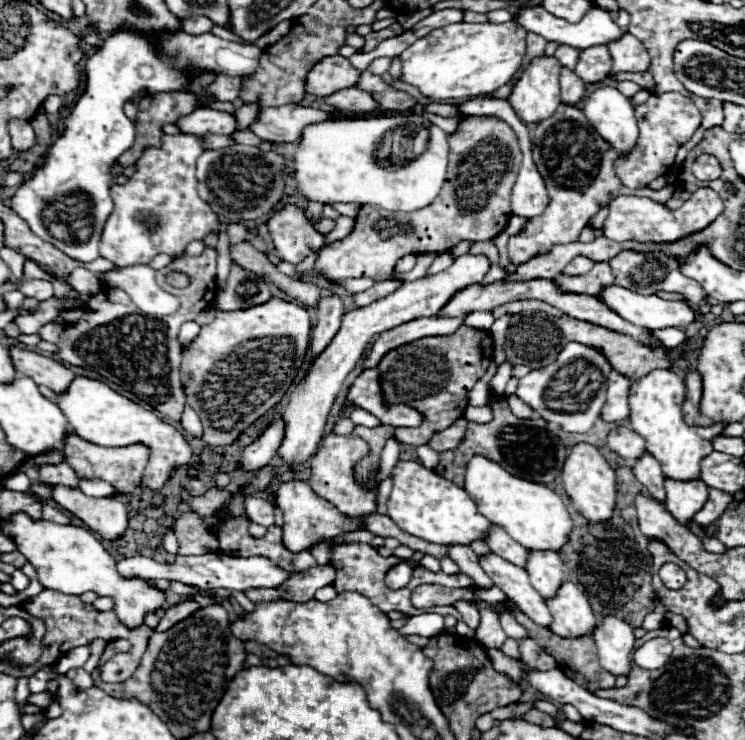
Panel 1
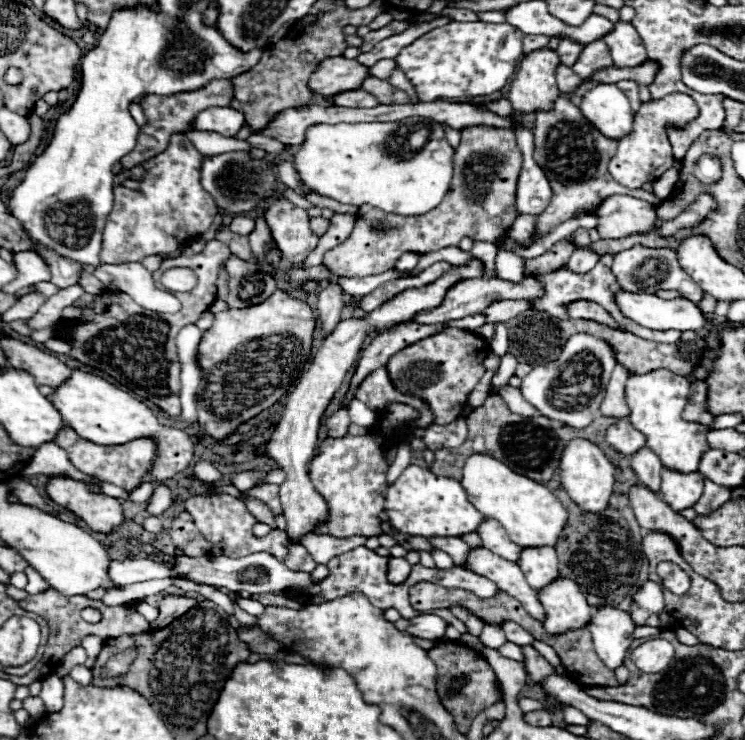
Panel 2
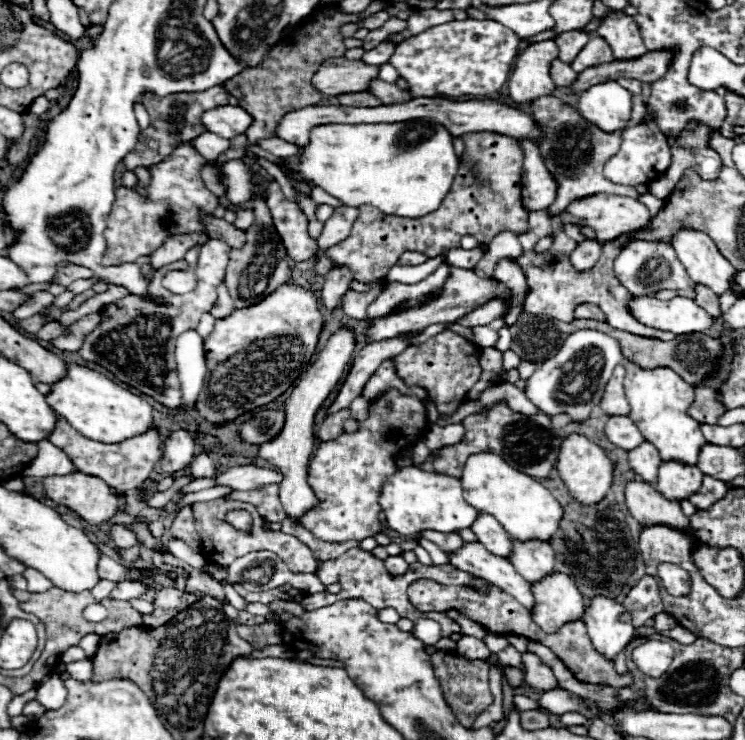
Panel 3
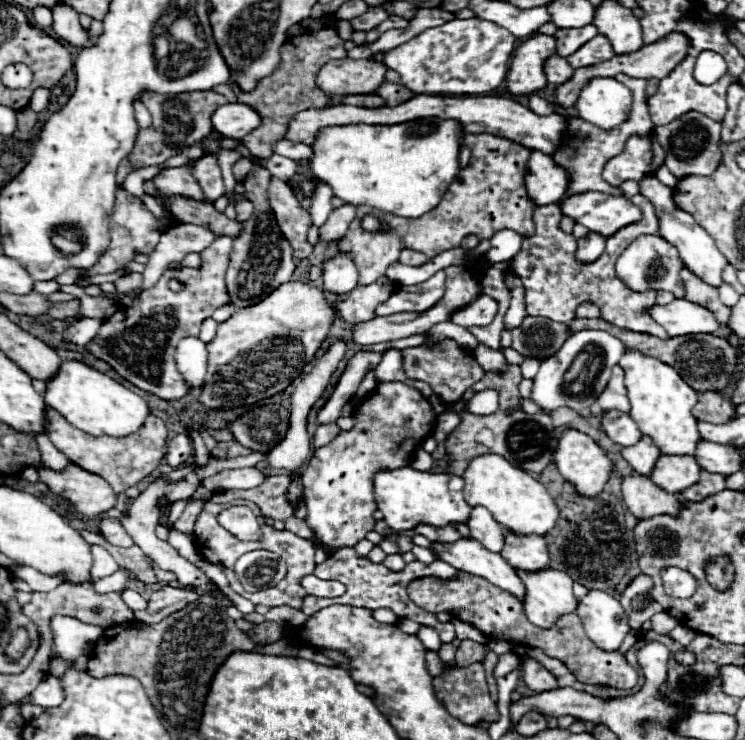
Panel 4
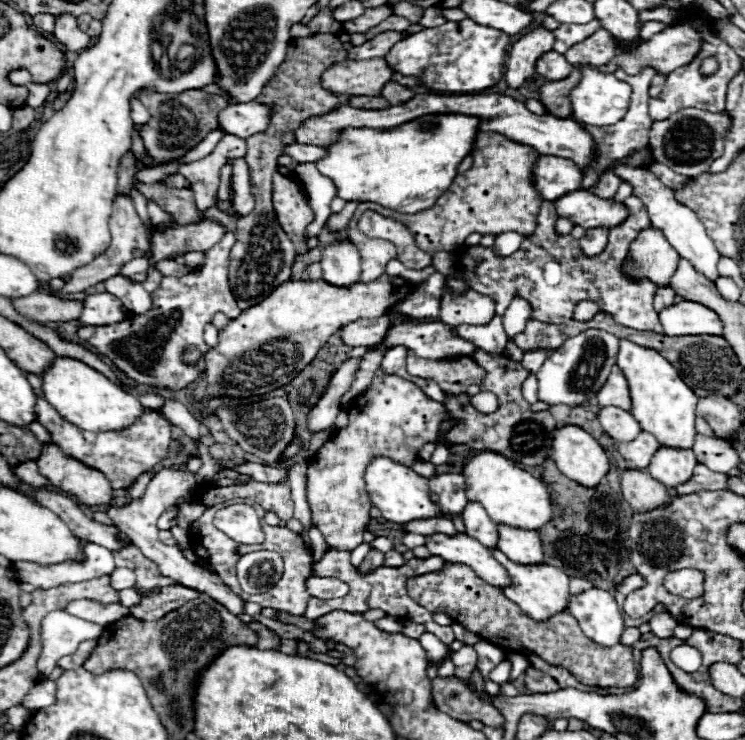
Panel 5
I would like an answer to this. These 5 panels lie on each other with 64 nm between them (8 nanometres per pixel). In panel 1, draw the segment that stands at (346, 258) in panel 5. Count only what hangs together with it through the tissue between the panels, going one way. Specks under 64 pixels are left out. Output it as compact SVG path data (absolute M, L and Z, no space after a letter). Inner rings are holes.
M332 294L328 298L320 298L318 322L316 322L316 328L312 328L312 332L310 332L310 346L308 346L310 348L308 350L310 352L310 364L332 342L332 338L340 330L342 314L344 314L344 306L336 294Z

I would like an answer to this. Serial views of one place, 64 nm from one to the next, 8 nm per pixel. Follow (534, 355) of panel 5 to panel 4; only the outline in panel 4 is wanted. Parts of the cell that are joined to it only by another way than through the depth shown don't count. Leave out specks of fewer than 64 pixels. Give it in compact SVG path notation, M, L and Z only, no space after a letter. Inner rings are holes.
M526 358L520 364L520 372L522 372L524 378L534 378L536 372L538 372L538 368L540 368L540 360L536 360L536 358Z

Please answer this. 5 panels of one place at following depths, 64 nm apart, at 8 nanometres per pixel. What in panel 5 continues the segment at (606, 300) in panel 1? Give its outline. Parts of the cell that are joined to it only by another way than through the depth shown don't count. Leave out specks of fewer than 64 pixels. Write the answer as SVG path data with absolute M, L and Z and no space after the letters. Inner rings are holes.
M676 302L658 312L658 318L668 336L722 336L722 322L716 312L698 302Z

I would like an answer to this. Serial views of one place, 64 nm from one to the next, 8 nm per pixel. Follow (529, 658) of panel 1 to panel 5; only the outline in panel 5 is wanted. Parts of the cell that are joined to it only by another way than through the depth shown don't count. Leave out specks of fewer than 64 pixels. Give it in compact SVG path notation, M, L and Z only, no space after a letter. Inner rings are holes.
M530 666L530 668L524 672L524 684L526 684L526 688L528 688L532 694L560 690L558 682L556 682L552 676L536 670L534 666Z

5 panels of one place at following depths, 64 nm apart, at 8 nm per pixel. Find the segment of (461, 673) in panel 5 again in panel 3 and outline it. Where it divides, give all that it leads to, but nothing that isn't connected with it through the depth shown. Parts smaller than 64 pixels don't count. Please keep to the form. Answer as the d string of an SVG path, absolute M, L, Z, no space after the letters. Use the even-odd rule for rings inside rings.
M462 636L458 640L458 648L460 650L458 654L464 656L464 658L470 658L470 660L486 660L490 650L486 648L486 644L478 638L472 638L472 636Z

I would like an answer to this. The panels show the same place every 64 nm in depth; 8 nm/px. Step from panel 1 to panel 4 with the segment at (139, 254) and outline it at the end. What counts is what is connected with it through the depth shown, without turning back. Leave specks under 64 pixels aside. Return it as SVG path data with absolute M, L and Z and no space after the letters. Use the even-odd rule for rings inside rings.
M190 160L186 166L180 168L164 168L158 176L154 176L156 190L166 196L186 196L186 198L196 198L198 202L206 202L200 184L190 172L194 162L196 160ZM124 188L118 190L116 194L116 202L114 202L114 210L112 210L112 216L110 216L110 246L108 250L100 256L98 264L94 268L88 270L86 276L82 278L90 278L94 274L110 274L110 272L116 272L120 268L124 268L128 262L134 260L134 254L150 254L156 244L160 242L160 236L170 228L170 220L172 220L172 226L178 224L178 218L172 216L172 212L168 210L168 204L162 200L162 198L156 198L156 202L162 206L162 218L154 218L154 214L144 206L142 200L138 200L136 196L132 196L130 192L126 192Z

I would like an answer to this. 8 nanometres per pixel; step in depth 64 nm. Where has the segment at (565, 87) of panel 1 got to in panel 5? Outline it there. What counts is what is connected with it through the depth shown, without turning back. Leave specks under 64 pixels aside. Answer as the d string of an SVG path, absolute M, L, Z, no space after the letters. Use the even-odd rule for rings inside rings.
M548 52L536 62L536 72L544 76L546 80L564 80L572 72L572 64L566 62L566 58L558 52Z

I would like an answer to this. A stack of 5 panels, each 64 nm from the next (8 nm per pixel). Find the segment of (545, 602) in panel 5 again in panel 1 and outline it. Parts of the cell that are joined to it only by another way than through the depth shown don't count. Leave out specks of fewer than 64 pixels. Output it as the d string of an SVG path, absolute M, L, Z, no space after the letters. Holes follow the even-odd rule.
M564 582L556 598L546 600L546 604L554 620L550 630L562 638L580 638L592 634L600 622L600 618L590 608L586 594L572 582Z

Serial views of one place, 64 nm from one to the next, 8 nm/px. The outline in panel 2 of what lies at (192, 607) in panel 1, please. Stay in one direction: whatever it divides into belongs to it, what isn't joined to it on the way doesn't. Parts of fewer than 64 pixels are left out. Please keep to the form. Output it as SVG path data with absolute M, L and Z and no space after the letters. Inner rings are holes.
M166 596L162 602L160 602L160 614L158 614L158 620L152 622L150 626L154 630L162 630L164 626L168 626L172 620L180 618L182 614L186 614L192 606L196 606L198 602L194 598L186 598L186 596Z

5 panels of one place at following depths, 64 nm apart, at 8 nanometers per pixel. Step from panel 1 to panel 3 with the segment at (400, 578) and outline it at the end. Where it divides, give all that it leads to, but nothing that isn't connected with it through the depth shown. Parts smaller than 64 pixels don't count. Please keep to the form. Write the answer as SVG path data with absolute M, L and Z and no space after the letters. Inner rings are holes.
M388 556L384 562L386 562L386 568L392 576L402 576L408 570L408 564L404 562L402 556Z

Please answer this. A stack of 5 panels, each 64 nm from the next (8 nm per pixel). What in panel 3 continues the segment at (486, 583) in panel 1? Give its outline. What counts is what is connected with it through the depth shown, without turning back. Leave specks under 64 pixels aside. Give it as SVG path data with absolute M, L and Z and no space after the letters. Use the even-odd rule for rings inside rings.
M424 530L424 534L420 534L420 536L434 542L438 548L442 548L444 552L450 552L450 554L464 546L464 542L462 542L462 538L458 534L436 534L432 530Z

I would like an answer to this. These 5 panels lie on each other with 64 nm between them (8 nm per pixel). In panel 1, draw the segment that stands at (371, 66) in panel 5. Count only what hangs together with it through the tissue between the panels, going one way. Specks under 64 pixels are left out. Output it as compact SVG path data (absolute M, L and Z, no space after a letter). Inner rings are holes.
M342 56L322 58L308 72L304 88L306 88L306 94L326 96L326 94L332 94L334 90L356 86L358 76L360 76L360 70L352 68L348 58L342 58Z

